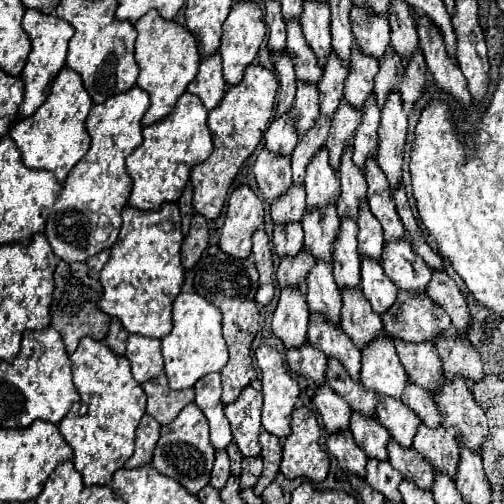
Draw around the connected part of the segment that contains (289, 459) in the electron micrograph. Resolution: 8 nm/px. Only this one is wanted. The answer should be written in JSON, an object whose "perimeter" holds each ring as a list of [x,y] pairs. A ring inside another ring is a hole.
{"perimeter":[[[297,406],[291,414],[291,434],[283,442],[281,472],[285,478],[321,482],[329,470],[329,456],[319,444],[319,424],[311,408]]]}

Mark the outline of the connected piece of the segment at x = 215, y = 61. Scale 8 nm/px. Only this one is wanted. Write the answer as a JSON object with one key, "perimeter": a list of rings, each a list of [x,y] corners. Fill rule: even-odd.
{"perimeter":[[[215,52],[207,58],[201,60],[201,68],[195,76],[195,80],[187,86],[191,94],[197,94],[201,102],[205,104],[207,110],[215,108],[219,100],[225,94],[225,78],[223,78],[223,68],[221,68],[221,54]]]}

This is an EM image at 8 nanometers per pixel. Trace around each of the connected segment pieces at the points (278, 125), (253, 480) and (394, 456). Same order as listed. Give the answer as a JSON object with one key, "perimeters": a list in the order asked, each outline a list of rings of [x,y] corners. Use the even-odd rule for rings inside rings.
{"perimeters":[[[[285,116],[285,120],[273,120],[265,132],[265,148],[271,154],[291,156],[297,146],[297,134],[293,132],[293,116]]],[[[243,458],[243,470],[241,470],[241,488],[253,488],[257,484],[257,478],[261,476],[263,460],[257,458]]],[[[395,440],[389,442],[389,462],[395,470],[401,472],[405,480],[411,480],[421,490],[433,490],[435,472],[425,464],[423,456],[417,456],[413,448],[405,450]]]]}

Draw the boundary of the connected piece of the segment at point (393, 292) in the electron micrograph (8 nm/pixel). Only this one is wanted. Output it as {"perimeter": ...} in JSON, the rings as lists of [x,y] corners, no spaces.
{"perimeter":[[[363,258],[361,262],[361,288],[363,288],[363,296],[371,302],[373,310],[381,316],[397,300],[397,288],[393,288],[393,282],[385,276],[381,264],[369,258]]]}

